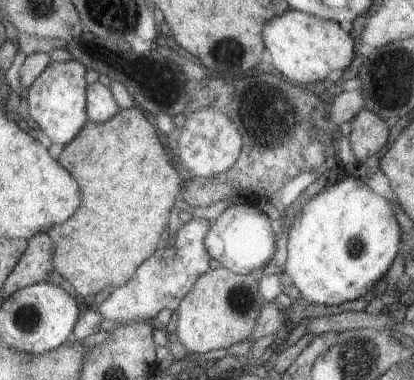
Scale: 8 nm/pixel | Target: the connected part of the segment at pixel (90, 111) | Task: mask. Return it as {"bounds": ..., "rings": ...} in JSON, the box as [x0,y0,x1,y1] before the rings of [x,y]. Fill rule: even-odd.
{"bounds":[86,82,119,123],"rings":[[[95,82],[86,86],[87,121],[103,123],[117,114],[119,108],[113,100],[111,90],[103,86],[101,82]]]}

